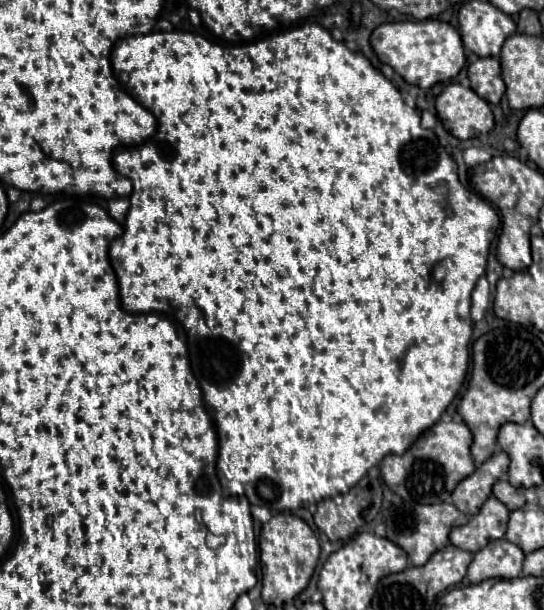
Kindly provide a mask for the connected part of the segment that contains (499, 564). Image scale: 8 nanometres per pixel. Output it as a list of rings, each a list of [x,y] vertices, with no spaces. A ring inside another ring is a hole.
[[[505,538],[489,542],[473,556],[473,562],[467,568],[467,578],[473,584],[487,578],[517,578],[521,574],[523,556],[523,550]]]

